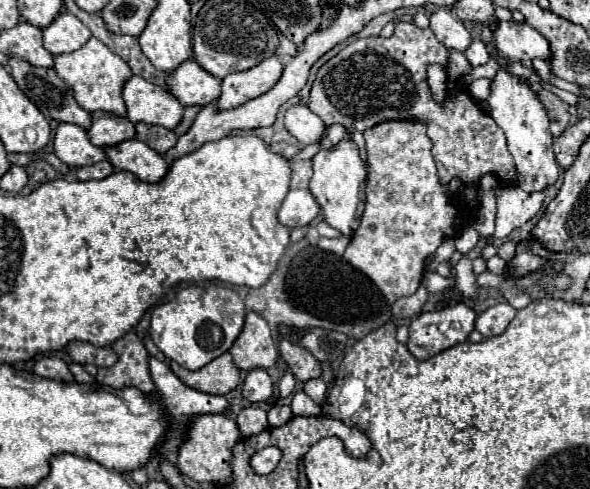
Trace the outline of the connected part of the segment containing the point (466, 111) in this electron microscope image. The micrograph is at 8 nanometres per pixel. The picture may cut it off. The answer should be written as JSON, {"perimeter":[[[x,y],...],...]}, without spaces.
{"perimeter":[[[399,21],[389,39],[355,39],[329,59],[317,71],[311,87],[309,109],[319,115],[325,125],[341,123],[347,131],[365,131],[387,119],[427,121],[427,135],[433,141],[433,157],[443,183],[459,177],[465,185],[473,187],[483,173],[493,173],[499,181],[515,183],[515,163],[507,149],[503,131],[483,109],[479,109],[469,91],[461,89],[457,95],[447,93],[445,105],[433,101],[427,85],[427,65],[447,65],[447,61],[449,51],[437,41],[431,29],[419,29],[413,23]]]}

